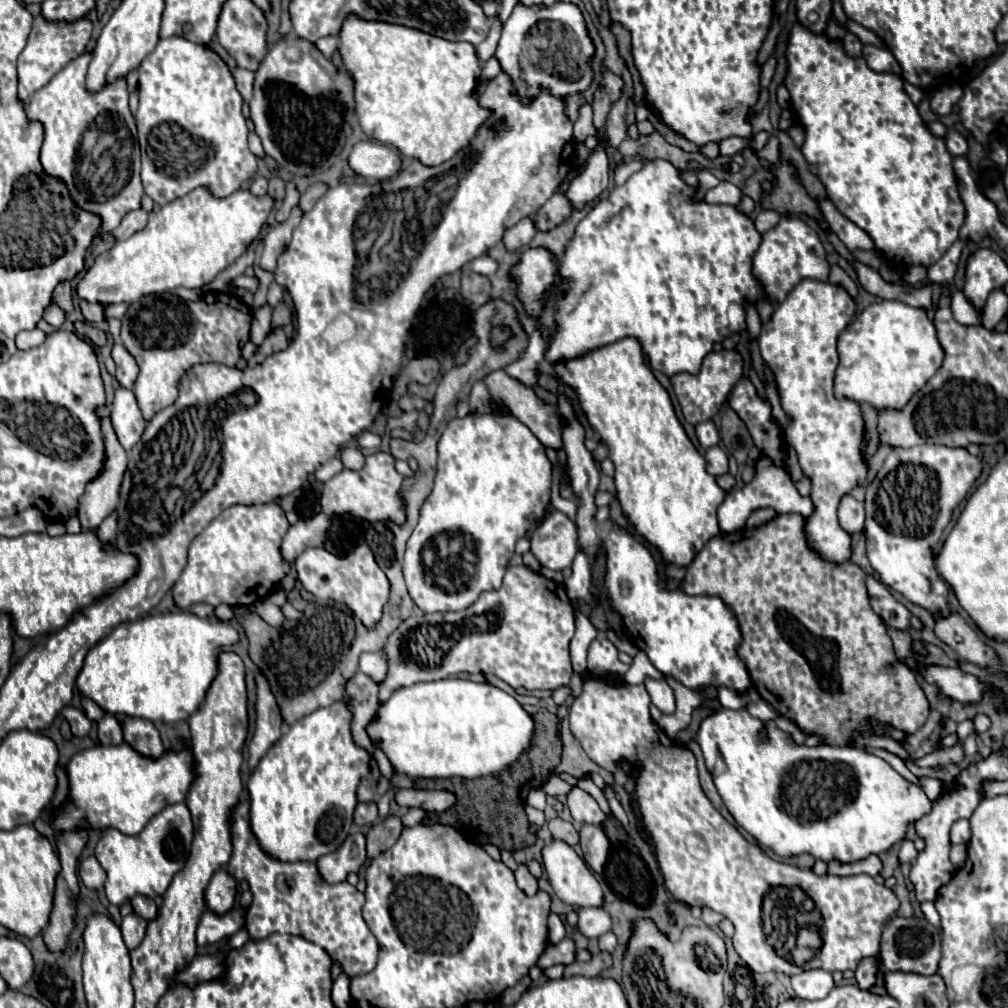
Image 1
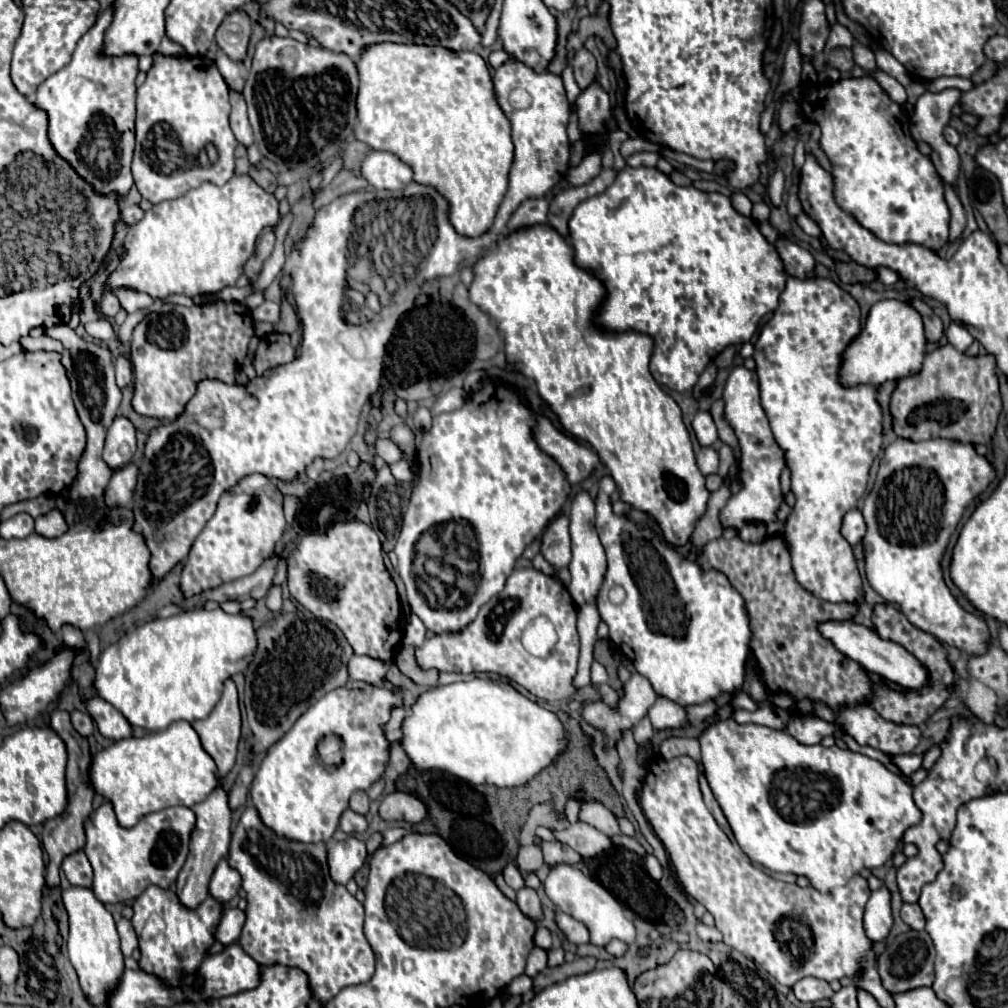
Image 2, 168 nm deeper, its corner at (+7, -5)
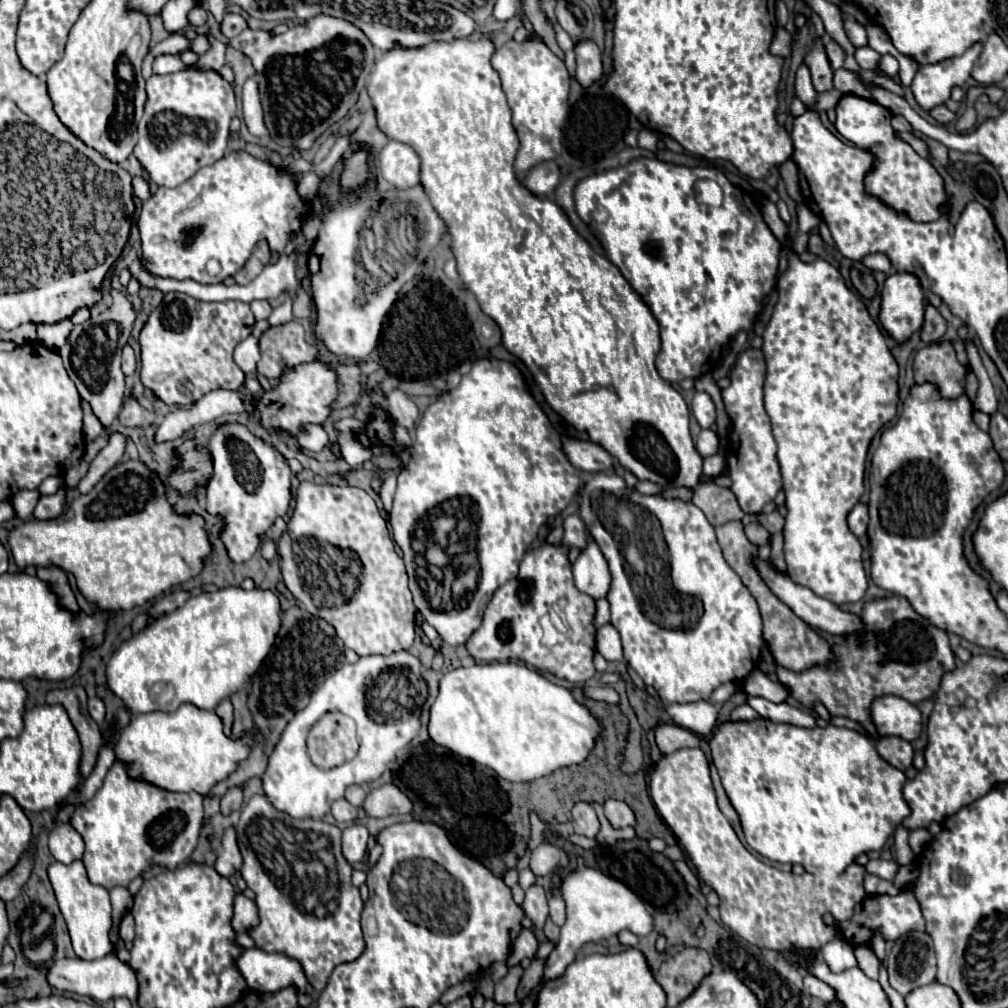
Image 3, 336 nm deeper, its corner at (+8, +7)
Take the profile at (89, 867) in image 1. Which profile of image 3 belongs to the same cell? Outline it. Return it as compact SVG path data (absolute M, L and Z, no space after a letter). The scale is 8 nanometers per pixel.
M56 825L50 833L50 851L56 857L56 861L70 865L72 861L78 861L84 857L84 841L76 833L72 825Z

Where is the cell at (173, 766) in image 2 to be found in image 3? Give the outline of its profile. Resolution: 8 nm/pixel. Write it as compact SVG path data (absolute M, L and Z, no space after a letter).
M186 703L174 713L154 711L154 713L144 713L134 717L114 741L114 755L116 755L116 761L126 765L126 773L134 781L146 781L166 791L186 791L186 793L196 791L200 795L206 795L218 781L226 779L236 769L238 761L246 759L250 737L252 733L244 735L238 741L232 741L222 733L222 721L216 717L216 713L202 711L196 705Z

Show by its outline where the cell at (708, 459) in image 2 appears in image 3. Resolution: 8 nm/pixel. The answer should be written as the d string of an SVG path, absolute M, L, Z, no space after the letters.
M702 429L696 441L696 449L702 457L710 457L716 455L718 451L718 435L712 429Z

